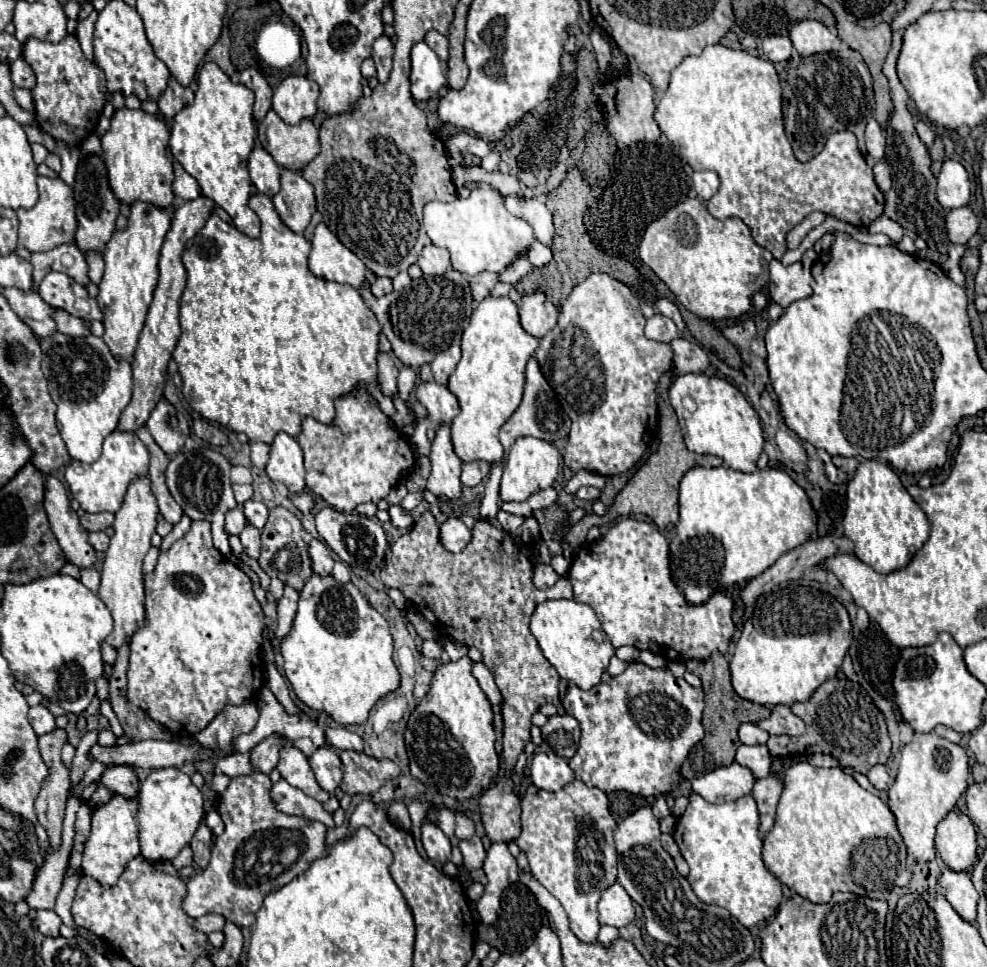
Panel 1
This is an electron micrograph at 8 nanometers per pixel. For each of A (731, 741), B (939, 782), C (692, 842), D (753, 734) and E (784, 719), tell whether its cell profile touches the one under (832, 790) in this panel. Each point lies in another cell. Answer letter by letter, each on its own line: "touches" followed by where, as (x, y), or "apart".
A: apart
B: touches (897, 828)
C: touches (766, 865)
D: apart
E: apart

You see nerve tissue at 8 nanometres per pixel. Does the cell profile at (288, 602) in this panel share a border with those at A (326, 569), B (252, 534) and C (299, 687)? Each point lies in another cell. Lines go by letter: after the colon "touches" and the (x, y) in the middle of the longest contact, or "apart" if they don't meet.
A: apart
B: apart
C: touches (292, 621)

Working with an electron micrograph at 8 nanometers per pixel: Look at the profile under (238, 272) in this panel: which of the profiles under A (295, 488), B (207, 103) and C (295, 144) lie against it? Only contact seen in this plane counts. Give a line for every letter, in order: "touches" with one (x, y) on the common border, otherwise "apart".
A: touches (284, 432)
B: touches (258, 218)
C: apart

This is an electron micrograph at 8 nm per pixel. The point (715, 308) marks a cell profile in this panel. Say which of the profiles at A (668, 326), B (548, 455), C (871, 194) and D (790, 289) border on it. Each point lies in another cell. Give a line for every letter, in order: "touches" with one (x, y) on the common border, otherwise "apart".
A: apart
B: apart
C: touches (744, 224)
D: touches (769, 274)

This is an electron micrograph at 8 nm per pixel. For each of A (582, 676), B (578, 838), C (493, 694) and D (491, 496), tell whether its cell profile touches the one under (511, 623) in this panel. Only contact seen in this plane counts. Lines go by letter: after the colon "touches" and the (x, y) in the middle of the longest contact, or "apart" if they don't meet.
A: touches (536, 639)
B: touches (519, 819)
C: touches (495, 683)
D: touches (486, 519)

